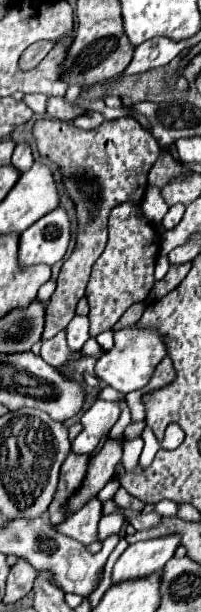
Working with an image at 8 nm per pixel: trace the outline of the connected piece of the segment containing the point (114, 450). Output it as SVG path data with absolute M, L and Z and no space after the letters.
M109 439L107 445L103 447L103 451L95 457L95 463L89 463L89 467L87 467L89 471L87 471L87 479L85 479L83 487L69 501L69 515L79 511L83 507L83 503L87 503L89 497L99 493L103 489L103 485L113 477L115 467L121 463L121 449L123 449L121 443Z

